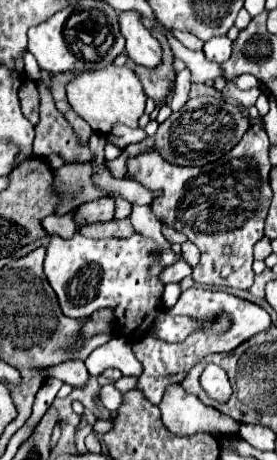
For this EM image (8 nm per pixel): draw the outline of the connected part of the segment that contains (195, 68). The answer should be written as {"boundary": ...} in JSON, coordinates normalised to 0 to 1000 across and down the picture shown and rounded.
{"boundary":[[[585,67],[606,80],[606,93],[643,128],[657,128],[686,150],[693,180],[765,180],[780,167],[801,167],[801,154],[780,137],[751,133],[729,111],[686,111],[650,89],[635,89],[606,67]]]}

